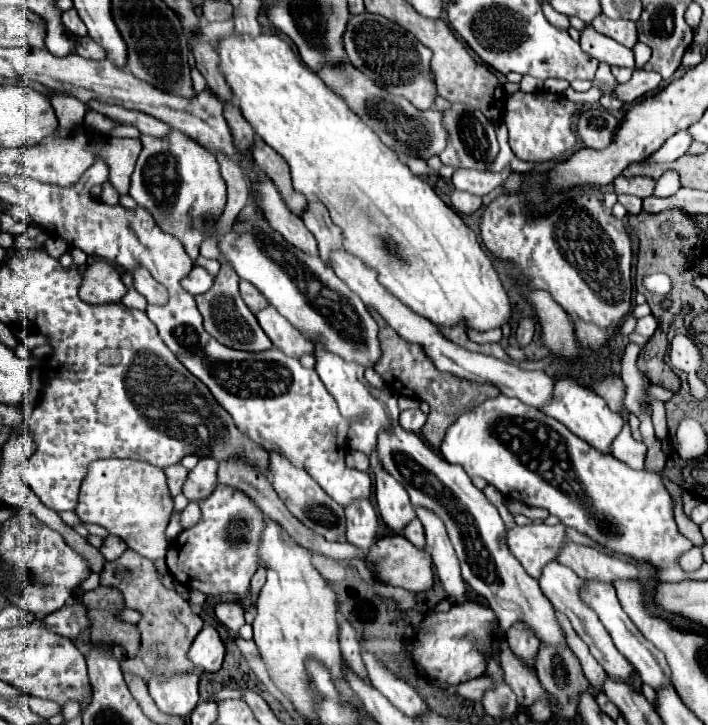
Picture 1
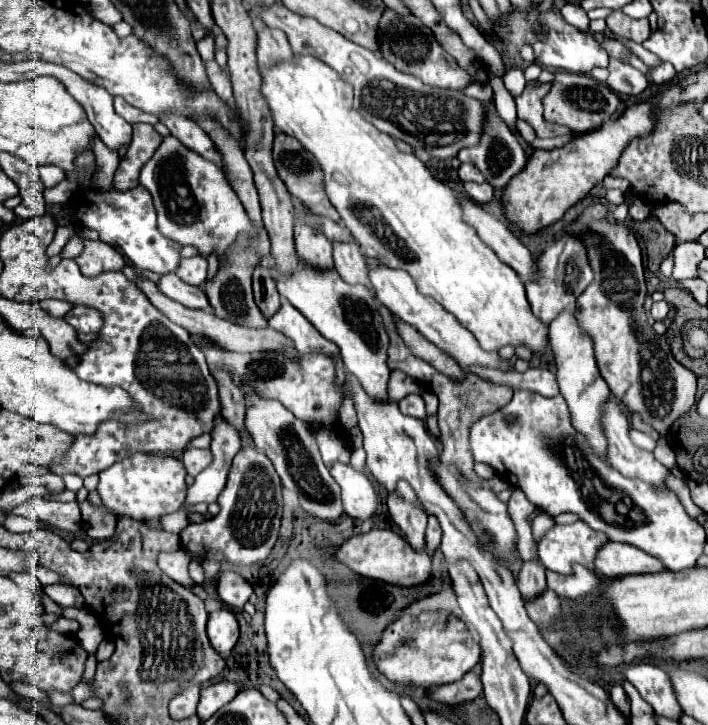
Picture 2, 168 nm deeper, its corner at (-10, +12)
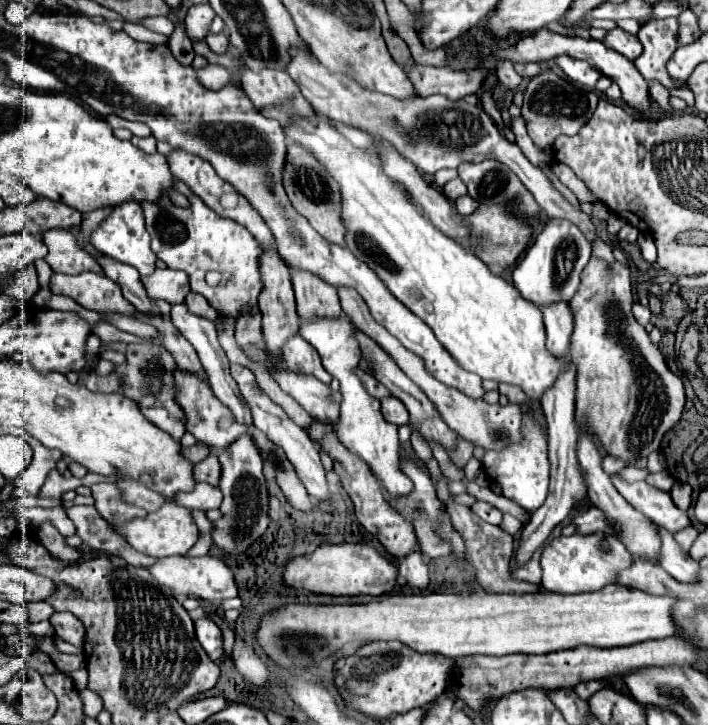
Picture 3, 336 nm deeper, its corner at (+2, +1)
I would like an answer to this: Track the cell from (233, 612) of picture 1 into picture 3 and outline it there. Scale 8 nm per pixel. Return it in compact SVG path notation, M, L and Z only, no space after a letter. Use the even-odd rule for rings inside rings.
M180 555L164 557L164 559L160 559L158 563L154 563L148 571L158 579L160 585L170 587L174 593L196 595L196 597L200 597L200 599L212 603L214 607L218 607L224 599L238 597L236 583L234 583L234 577L232 577L232 571L230 571L230 569L228 569L220 559L210 557L210 555L194 557L194 559L180 557Z

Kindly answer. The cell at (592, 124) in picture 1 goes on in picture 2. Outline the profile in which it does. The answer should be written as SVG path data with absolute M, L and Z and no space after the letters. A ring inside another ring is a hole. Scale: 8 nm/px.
M556 72L554 80L550 84L550 92L544 96L544 118L554 124L564 124L570 130L588 132L602 122L616 118L616 108L620 104L620 98L614 90L608 88L608 84L594 80L588 74L572 74L572 72Z

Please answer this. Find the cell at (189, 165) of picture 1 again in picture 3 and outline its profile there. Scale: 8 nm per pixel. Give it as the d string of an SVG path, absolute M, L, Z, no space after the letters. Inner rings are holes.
M174 179L172 191L180 191L188 197L190 207L176 207L164 193L158 201L142 201L146 229L152 237L152 251L162 259L170 269L186 271L190 277L190 287L196 293L202 293L216 311L236 317L240 307L256 305L260 293L260 273L258 273L258 255L262 253L260 243L248 233L246 227L238 225L232 219L220 217L210 209L192 189L182 181ZM216 271L220 275L220 285L208 285L206 273Z

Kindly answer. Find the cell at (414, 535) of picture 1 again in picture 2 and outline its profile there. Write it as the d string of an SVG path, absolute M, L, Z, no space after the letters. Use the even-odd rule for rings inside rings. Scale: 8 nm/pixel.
M428 516L428 528L426 528L426 546L428 546L428 552L432 554L438 546L440 546L440 540L442 540L442 530L440 530L440 524L434 516Z

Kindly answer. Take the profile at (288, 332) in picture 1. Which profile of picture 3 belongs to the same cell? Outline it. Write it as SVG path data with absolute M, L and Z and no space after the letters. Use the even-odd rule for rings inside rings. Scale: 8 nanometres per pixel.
M294 335L284 343L282 359L284 359L284 363L288 363L288 367L292 367L292 371L314 375L326 385L330 385L330 381L332 381L332 377L324 371L316 349L310 343L306 343L300 335Z

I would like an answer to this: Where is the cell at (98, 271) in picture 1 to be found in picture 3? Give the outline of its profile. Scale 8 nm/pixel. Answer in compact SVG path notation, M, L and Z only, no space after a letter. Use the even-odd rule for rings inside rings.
M50 229L44 233L44 243L48 247L48 255L44 259L52 271L66 275L80 275L84 271L102 273L100 263L78 247L76 237L70 231Z

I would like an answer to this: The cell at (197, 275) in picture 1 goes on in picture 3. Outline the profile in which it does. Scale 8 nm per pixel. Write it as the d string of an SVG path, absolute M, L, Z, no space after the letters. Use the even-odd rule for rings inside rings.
M156 269L150 277L142 277L150 299L164 299L168 303L182 303L190 291L190 279L184 271Z

